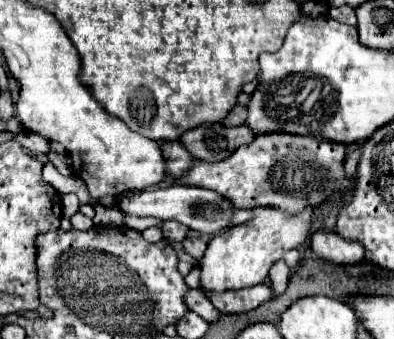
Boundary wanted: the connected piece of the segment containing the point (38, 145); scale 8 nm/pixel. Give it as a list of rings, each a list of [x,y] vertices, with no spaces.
[[[20,133],[16,139],[18,139],[20,143],[24,143],[24,145],[32,145],[32,151],[34,151],[34,153],[48,153],[50,145],[48,145],[48,141],[46,141],[44,137],[40,137],[40,135],[26,137],[26,135],[30,135],[30,133]]]

